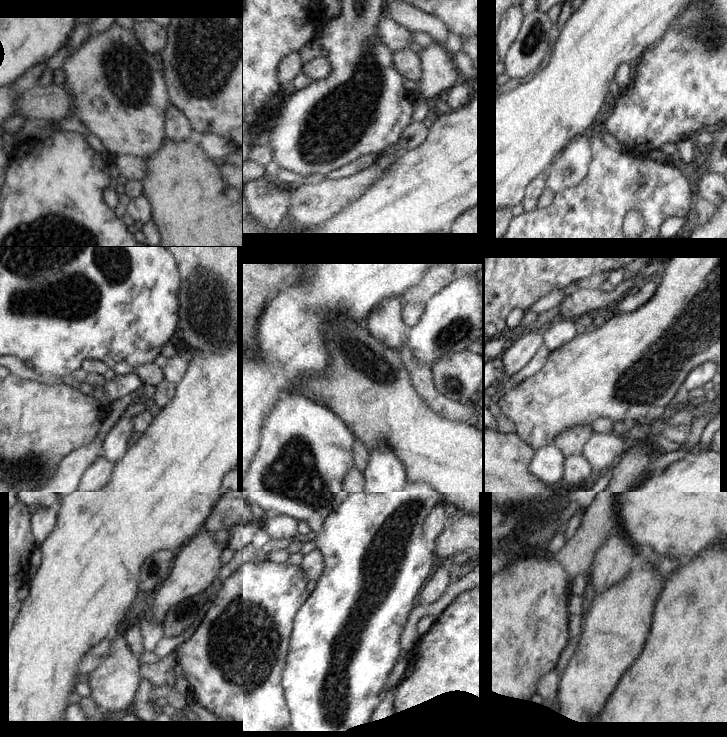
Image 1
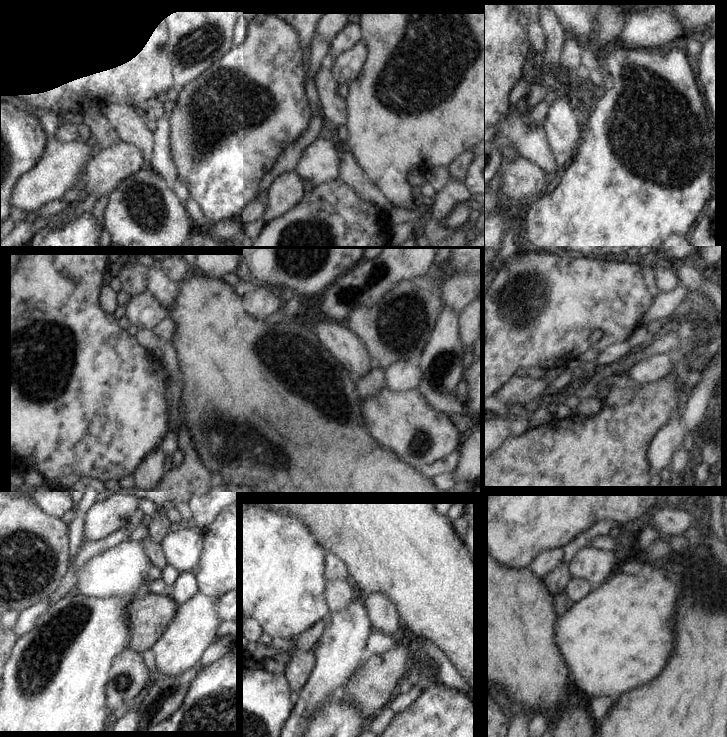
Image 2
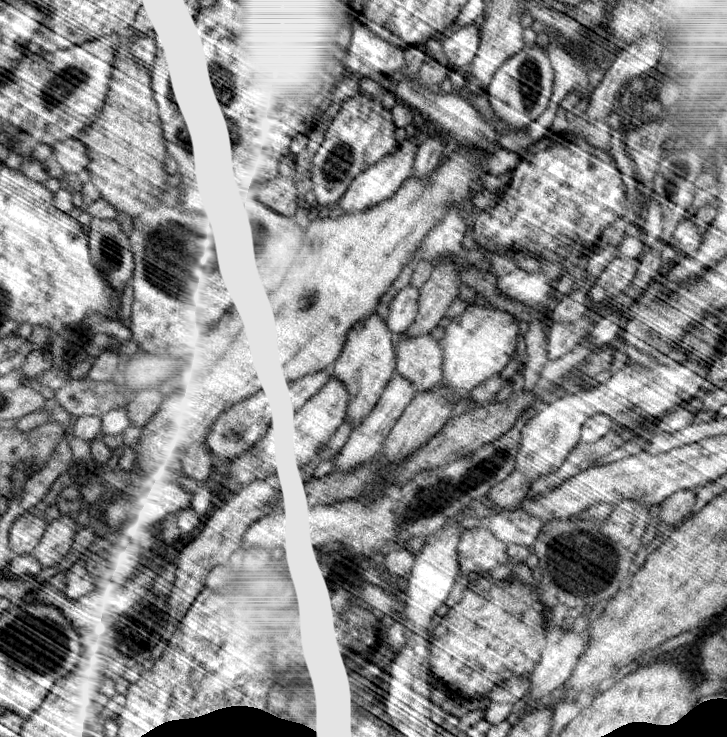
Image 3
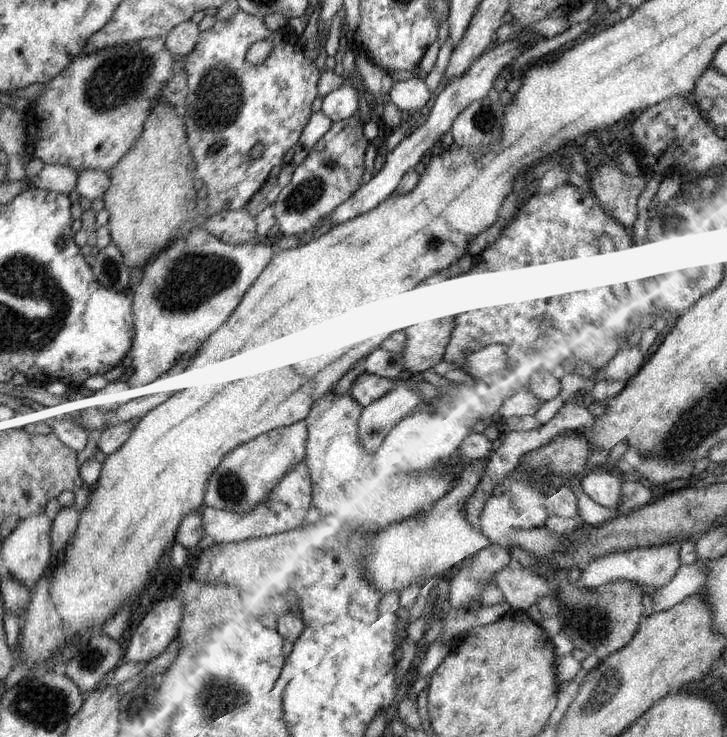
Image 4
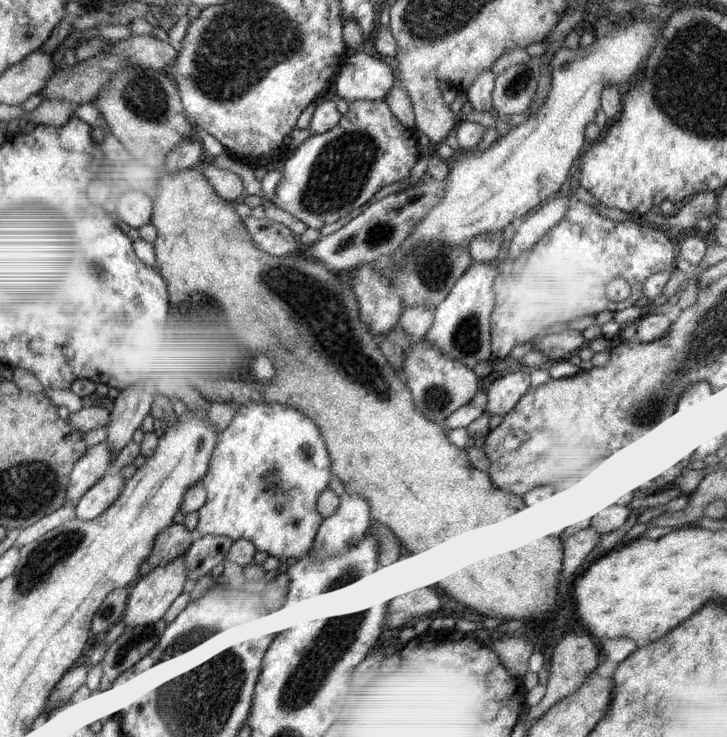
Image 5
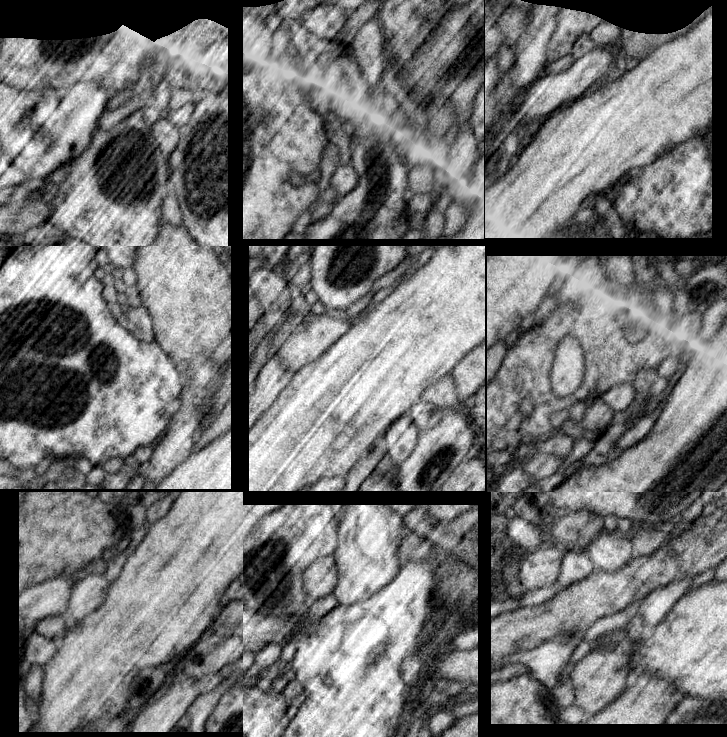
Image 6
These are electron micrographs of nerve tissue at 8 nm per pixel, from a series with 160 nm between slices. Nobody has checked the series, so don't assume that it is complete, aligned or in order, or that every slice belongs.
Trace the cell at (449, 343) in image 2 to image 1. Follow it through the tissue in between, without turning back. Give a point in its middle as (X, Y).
(452, 319)

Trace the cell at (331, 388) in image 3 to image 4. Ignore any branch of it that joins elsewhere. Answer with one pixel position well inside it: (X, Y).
(285, 509)

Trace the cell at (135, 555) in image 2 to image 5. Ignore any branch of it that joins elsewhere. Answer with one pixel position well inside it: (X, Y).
(99, 498)

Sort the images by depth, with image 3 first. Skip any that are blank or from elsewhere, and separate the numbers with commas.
3, 4, 6, 1, 5, 2

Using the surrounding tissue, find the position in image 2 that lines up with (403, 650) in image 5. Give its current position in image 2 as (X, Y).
(401, 714)

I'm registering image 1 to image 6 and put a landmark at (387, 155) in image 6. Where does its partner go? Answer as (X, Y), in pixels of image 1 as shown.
(376, 40)

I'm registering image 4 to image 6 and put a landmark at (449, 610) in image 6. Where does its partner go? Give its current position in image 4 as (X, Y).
(433, 517)

